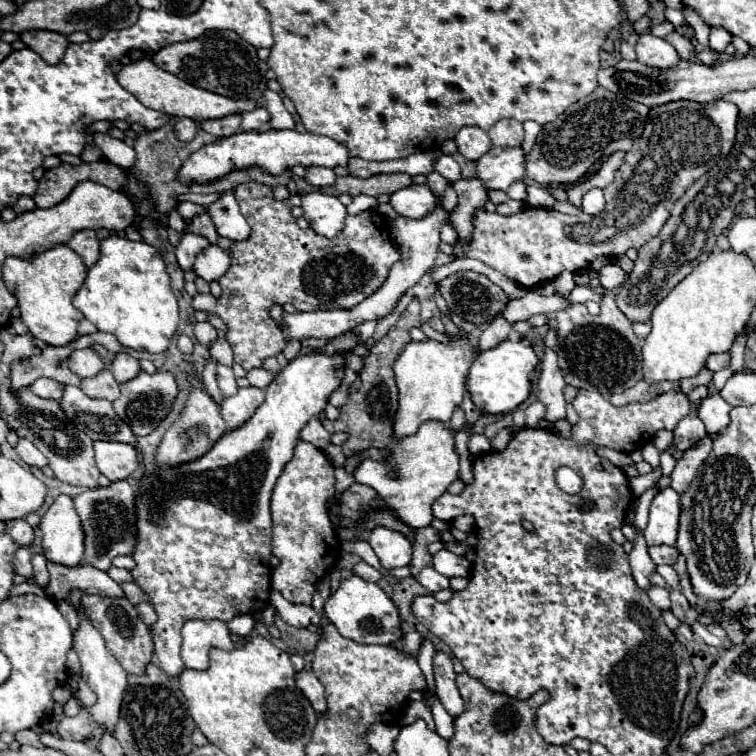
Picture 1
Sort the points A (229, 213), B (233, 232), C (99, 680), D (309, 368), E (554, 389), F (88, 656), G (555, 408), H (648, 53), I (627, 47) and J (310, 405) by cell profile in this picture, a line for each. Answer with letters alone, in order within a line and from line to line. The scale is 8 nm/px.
A B
C F
D J
E G
H
I

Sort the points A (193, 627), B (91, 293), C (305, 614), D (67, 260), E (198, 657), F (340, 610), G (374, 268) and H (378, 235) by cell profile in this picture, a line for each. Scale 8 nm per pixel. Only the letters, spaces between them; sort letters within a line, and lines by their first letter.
A E
B
C
D
F
G H

